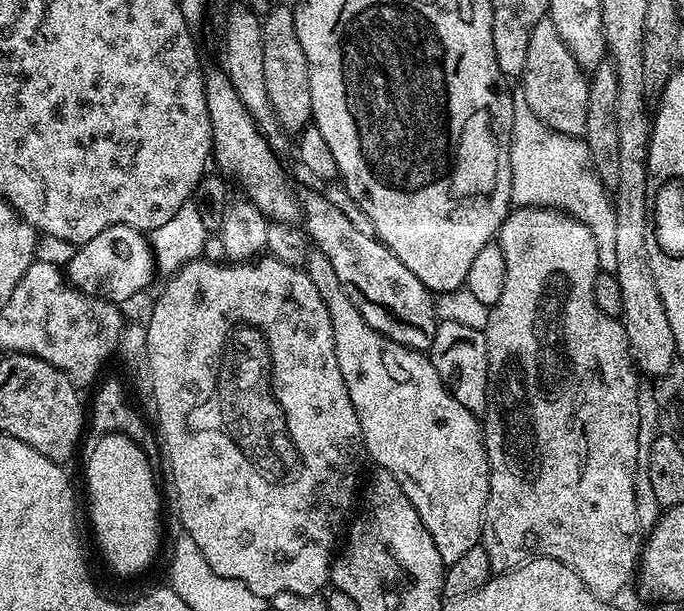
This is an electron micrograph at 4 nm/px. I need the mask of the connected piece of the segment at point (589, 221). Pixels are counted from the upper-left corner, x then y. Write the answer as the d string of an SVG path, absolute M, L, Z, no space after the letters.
M523 91L512 92L514 126L510 138L510 194L515 207L553 207L565 210L582 222L597 243L602 266L614 266L615 217L614 202L604 183L598 178L583 139L567 136L542 122L526 102Z

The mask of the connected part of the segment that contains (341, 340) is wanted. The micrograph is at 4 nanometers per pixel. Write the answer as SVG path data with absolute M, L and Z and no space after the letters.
M317 248L307 249L302 267L330 310L338 370L342 370L342 382L346 382L358 414L365 453L371 463L373 460L383 471L398 477L406 498L414 502L414 510L422 518L422 526L430 530L445 566L458 562L466 550L482 540L488 455L481 421L449 394L425 353L378 334L358 314L326 254Z

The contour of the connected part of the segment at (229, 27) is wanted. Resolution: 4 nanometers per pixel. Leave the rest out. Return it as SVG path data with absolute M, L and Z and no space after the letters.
M232 8L224 20L224 64L222 71L228 75L238 98L242 98L242 106L250 110L260 132L268 140L268 144L278 154L283 153L286 133L280 127L274 106L270 102L270 94L266 94L266 78L262 67L262 30L261 17L255 16L248 8Z

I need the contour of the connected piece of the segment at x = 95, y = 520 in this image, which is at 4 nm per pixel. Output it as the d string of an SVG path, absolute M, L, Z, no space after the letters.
M115 432L101 436L95 441L88 456L88 469L84 476L88 479L88 492L92 495L92 505L88 512L92 515L92 528L100 543L104 560L120 576L136 576L152 564L156 551L160 548L160 492L156 489L157 473L150 466L146 454L133 440Z

